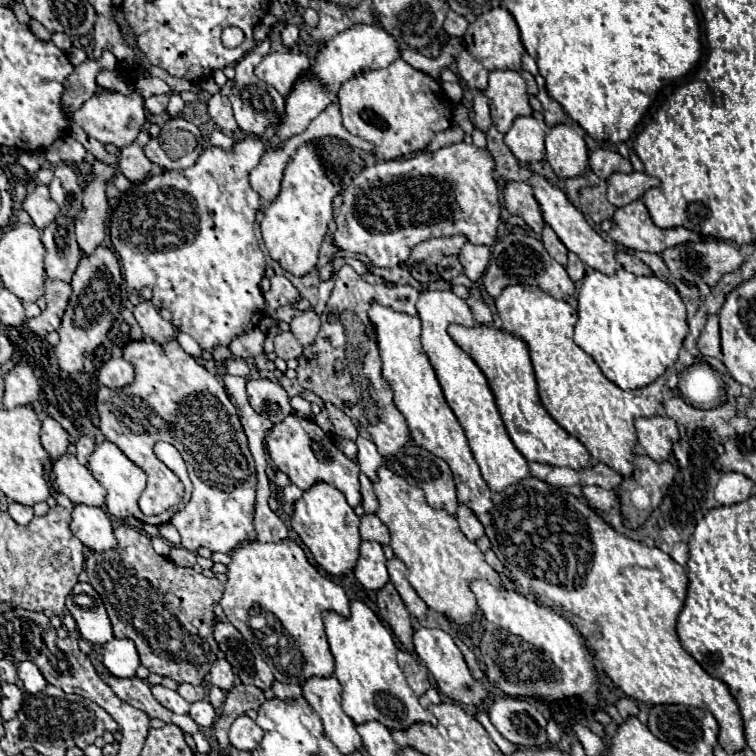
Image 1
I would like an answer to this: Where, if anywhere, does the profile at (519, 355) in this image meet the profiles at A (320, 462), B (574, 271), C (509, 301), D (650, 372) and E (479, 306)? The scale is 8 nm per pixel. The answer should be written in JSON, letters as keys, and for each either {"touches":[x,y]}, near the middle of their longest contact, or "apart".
{"A":"apart","B":"apart","C":{"touches":[539,396]},"D":"apart","E":{"touches":[484,324]}}

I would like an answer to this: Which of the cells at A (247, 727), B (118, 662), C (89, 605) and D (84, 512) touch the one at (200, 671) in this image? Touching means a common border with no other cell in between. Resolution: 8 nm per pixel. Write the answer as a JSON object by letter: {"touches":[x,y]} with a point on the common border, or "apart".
{"A":"apart","B":{"touches":[134,644]},"C":{"touches":[104,606]},"D":{"touches":[107,549]}}

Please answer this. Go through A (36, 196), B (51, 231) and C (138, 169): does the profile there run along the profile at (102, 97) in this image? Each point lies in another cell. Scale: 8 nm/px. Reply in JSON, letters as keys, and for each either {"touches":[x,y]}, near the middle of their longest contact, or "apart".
{"A":"apart","B":"apart","C":{"touches":[129,144]}}

